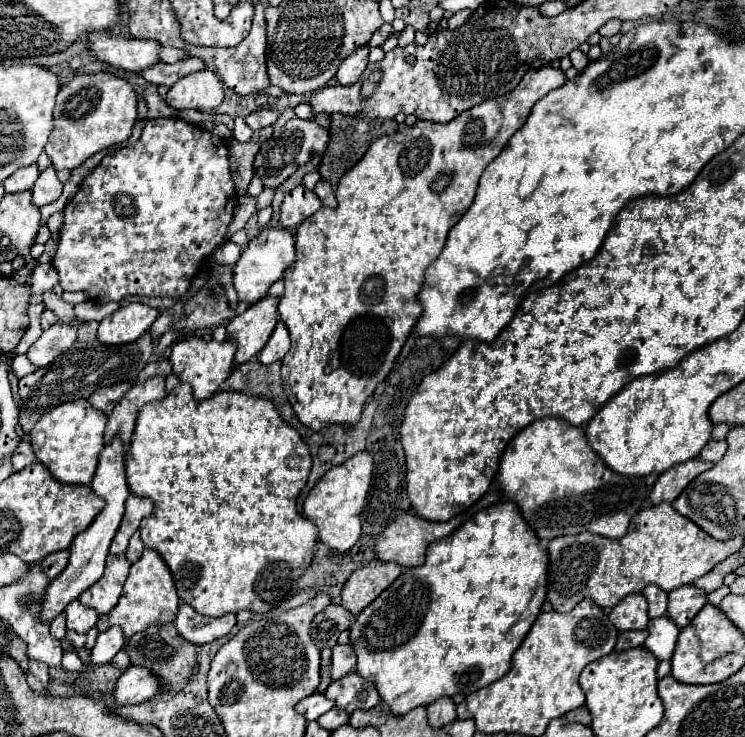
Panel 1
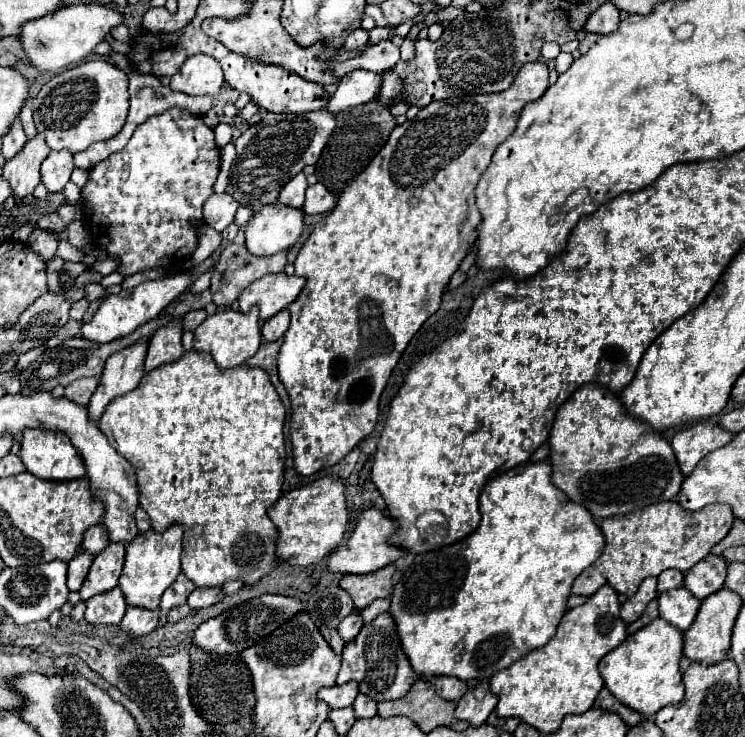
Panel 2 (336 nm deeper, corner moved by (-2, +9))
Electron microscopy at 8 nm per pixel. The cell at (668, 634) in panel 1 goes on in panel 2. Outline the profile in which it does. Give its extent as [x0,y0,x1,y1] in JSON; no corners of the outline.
[659,587,701,631]

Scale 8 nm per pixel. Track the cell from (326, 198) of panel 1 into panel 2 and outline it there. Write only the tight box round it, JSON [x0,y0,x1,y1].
[303,183,335,215]

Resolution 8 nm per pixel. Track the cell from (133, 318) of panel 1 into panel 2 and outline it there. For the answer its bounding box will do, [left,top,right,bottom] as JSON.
[81,273,193,343]

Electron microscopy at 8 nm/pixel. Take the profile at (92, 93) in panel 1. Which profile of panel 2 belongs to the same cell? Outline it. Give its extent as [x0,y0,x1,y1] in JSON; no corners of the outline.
[33,61,129,151]

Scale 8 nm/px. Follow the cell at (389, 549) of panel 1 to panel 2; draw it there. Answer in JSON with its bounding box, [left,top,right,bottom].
[327,509,405,575]

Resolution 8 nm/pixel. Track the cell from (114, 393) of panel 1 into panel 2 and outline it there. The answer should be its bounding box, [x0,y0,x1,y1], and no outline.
[65,377,99,407]

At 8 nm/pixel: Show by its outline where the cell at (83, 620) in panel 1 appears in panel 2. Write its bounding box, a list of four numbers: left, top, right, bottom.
[85,587,127,625]

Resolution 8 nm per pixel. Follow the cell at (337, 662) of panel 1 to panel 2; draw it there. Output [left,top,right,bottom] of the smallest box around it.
[339,611,363,641]

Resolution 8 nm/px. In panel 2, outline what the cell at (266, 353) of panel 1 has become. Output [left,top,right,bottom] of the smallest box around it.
[263,309,289,341]

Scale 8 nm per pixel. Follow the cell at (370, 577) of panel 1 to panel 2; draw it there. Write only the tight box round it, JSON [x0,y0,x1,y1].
[339,565,395,609]

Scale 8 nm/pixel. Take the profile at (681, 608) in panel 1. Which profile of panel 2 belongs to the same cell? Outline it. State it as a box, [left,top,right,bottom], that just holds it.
[685,555,727,599]

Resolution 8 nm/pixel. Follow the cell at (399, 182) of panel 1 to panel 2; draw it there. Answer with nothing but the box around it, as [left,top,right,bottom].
[277,61,549,476]

